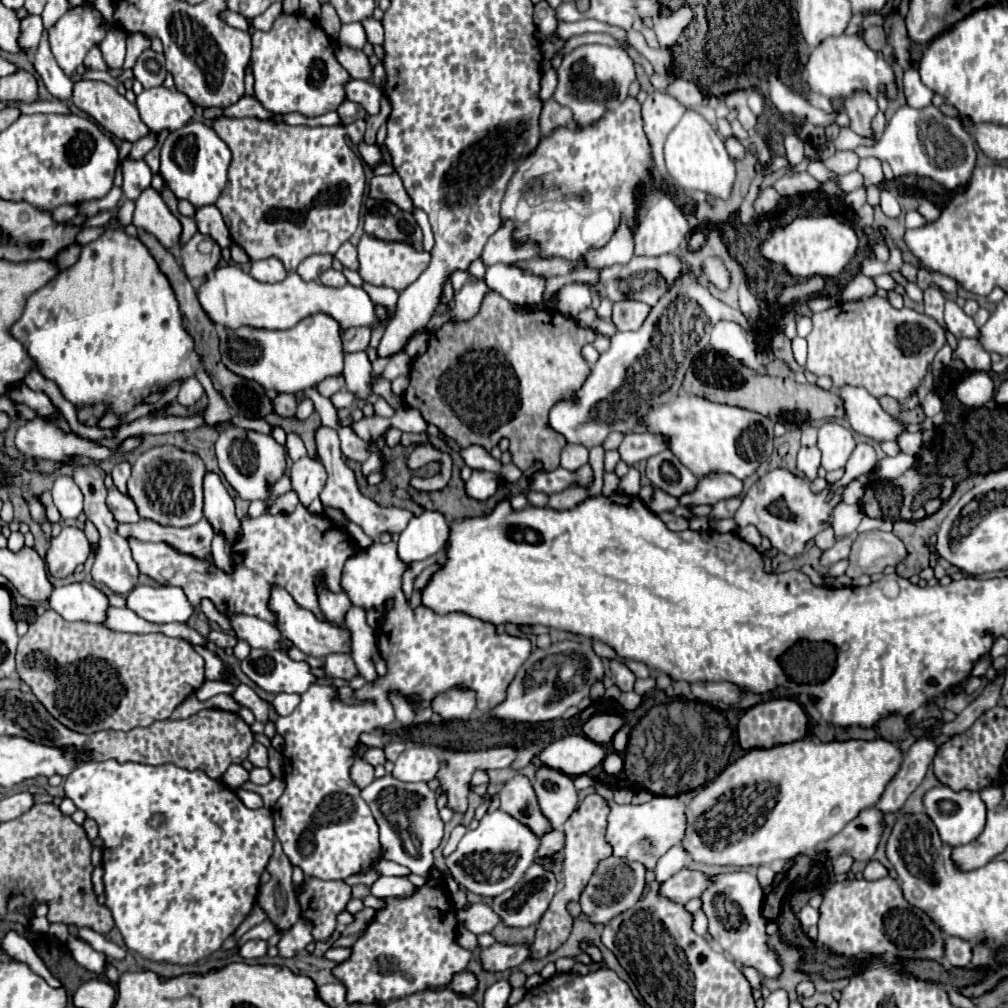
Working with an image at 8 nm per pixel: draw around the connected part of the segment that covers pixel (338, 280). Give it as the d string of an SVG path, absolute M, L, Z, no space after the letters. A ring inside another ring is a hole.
M328 269L320 275L320 283L326 285L326 287L344 287L348 281L344 277L342 271L336 271L336 269Z

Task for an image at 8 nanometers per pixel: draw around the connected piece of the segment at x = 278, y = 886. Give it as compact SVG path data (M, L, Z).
M280 841L274 843L268 871L272 879L260 889L258 905L274 923L276 933L286 933L300 919L300 905L296 905L296 893L292 885L292 863L284 855Z

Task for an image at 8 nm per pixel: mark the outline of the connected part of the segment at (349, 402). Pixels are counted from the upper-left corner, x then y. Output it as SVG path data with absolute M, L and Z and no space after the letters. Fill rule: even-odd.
M346 387L340 389L340 393L336 393L336 395L332 397L332 403L334 403L336 409L342 409L342 407L354 407L356 401L358 401L358 395L350 393Z

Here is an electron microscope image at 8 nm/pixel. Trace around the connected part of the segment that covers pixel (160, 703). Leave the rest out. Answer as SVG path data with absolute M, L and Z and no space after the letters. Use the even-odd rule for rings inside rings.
M46 609L44 615L30 623L28 633L20 639L16 671L52 717L68 729L88 735L102 729L130 731L168 719L172 711L204 683L204 659L182 639L172 639L162 633L116 633L86 621L66 621L52 609Z

